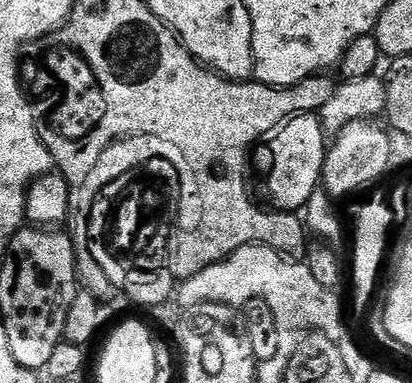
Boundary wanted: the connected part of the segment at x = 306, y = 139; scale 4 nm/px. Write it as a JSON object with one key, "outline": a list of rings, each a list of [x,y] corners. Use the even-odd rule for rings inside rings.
{"outline":[[[314,114],[294,116],[269,137],[266,148],[266,192],[279,212],[297,213],[322,183],[322,167],[328,149],[328,134]]]}

